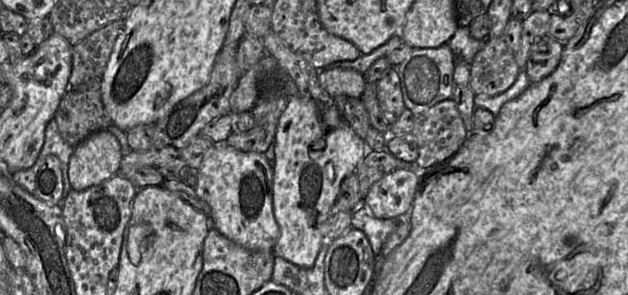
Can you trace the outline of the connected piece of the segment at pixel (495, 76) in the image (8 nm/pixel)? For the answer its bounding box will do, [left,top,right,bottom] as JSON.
[469,37,520,96]

